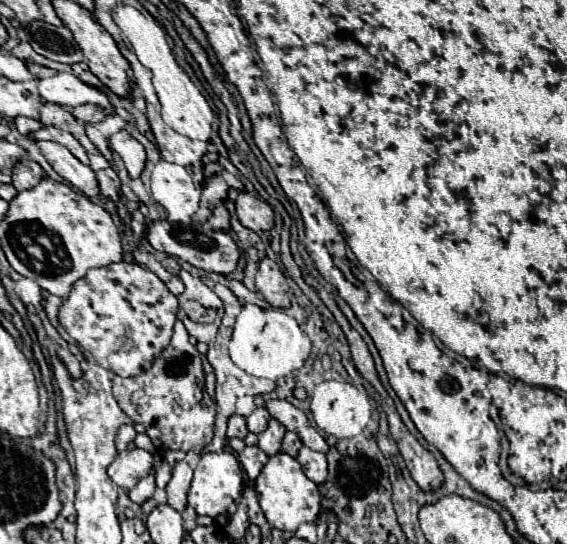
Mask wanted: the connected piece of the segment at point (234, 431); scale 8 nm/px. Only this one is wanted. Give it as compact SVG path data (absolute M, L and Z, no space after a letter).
M234 414L230 420L228 420L228 430L226 430L226 436L228 438L244 438L248 434L246 430L246 418L244 416L238 416Z

